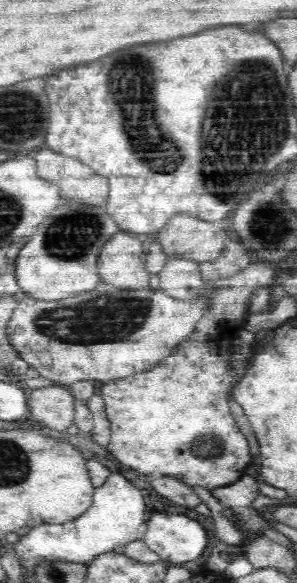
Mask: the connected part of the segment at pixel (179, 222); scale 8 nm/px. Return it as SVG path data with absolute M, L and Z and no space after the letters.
M178 212L174 213L166 221L166 225L157 233L156 241L167 254L194 258L199 264L204 261L213 261L219 257L222 249L224 249L224 241L226 241L229 231L222 228L219 220L206 221L205 219L188 215L188 212Z

